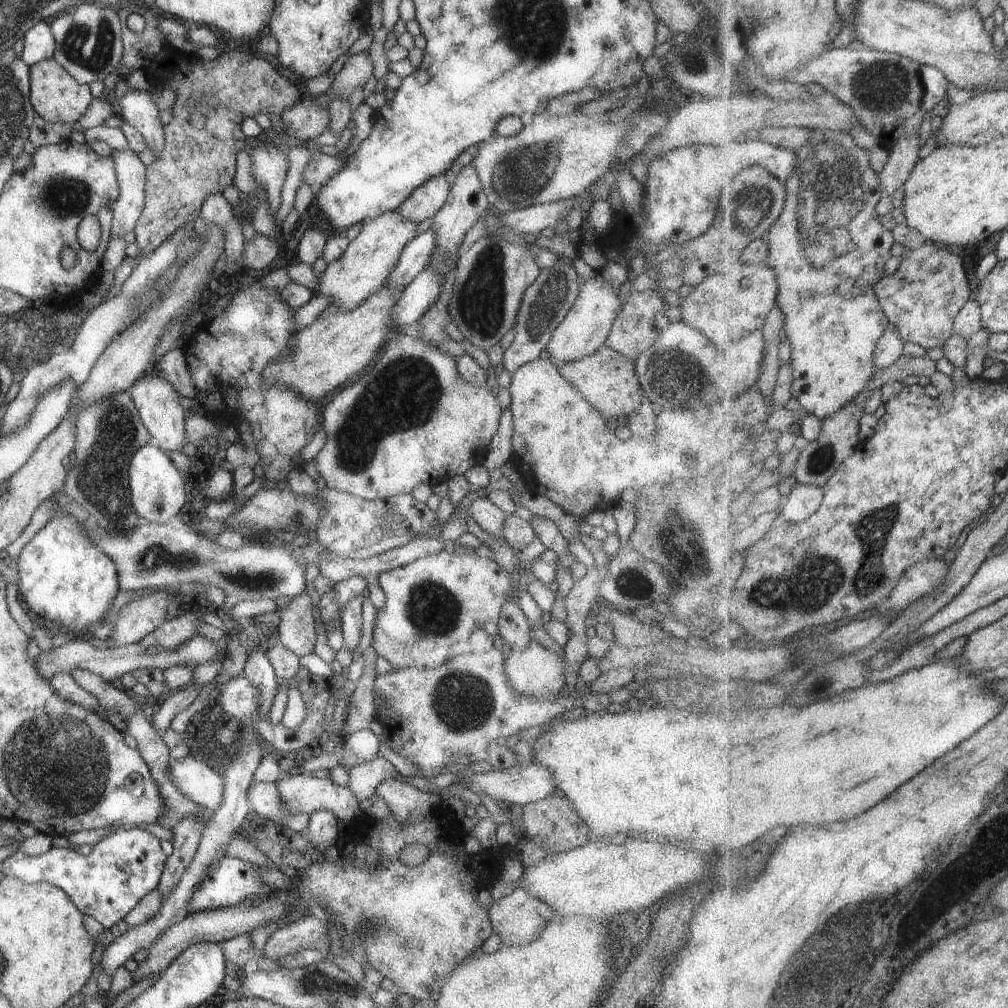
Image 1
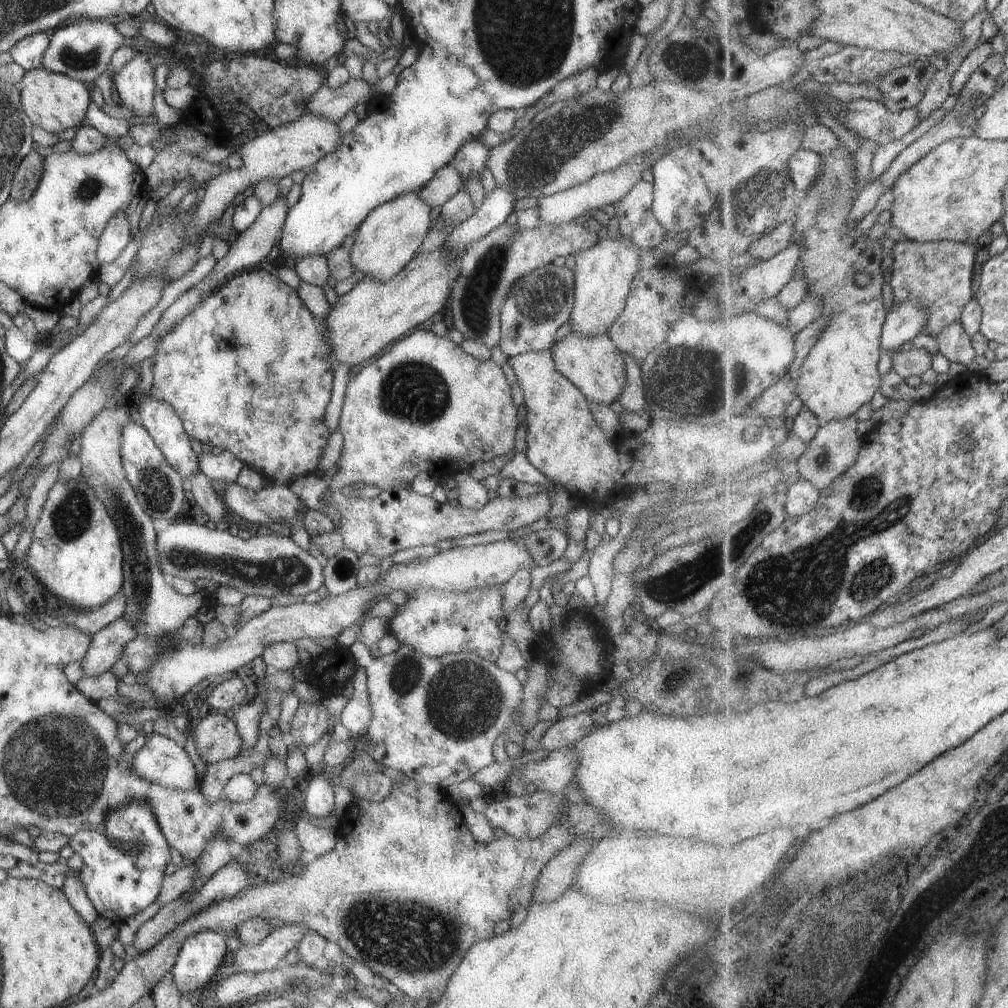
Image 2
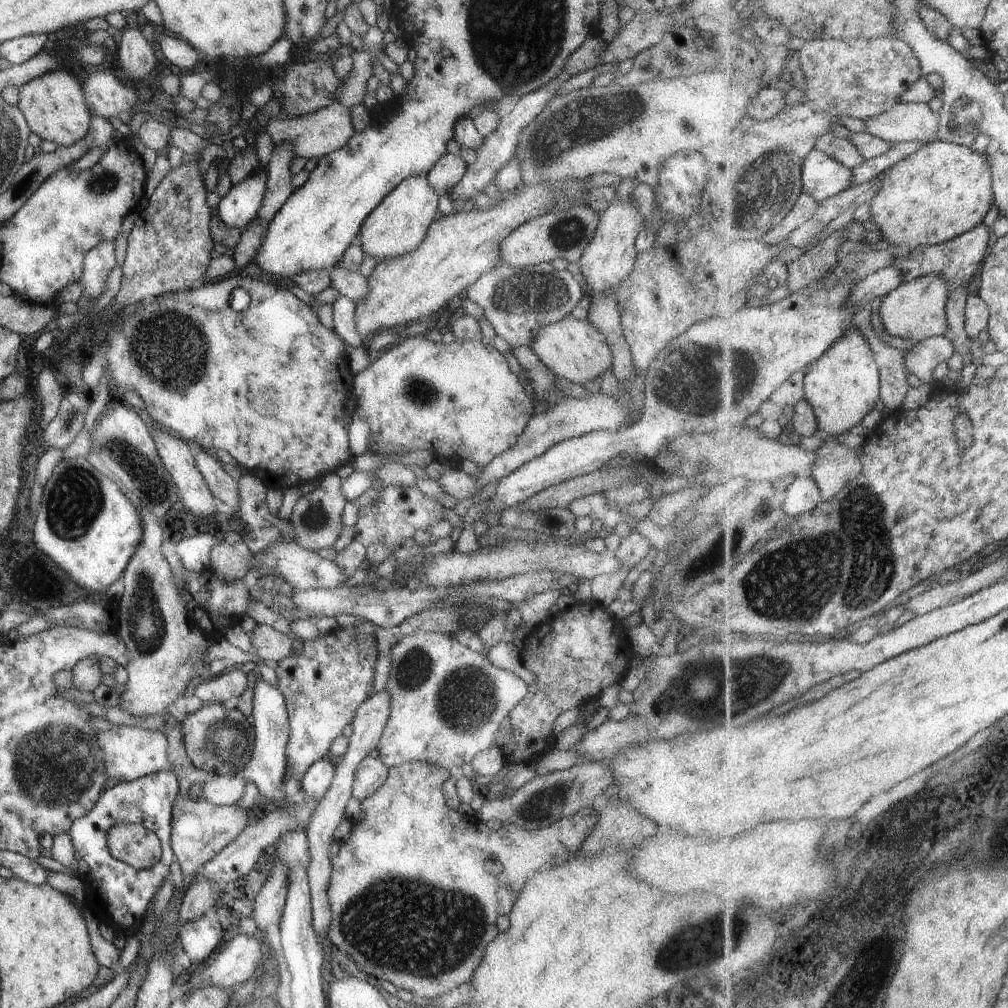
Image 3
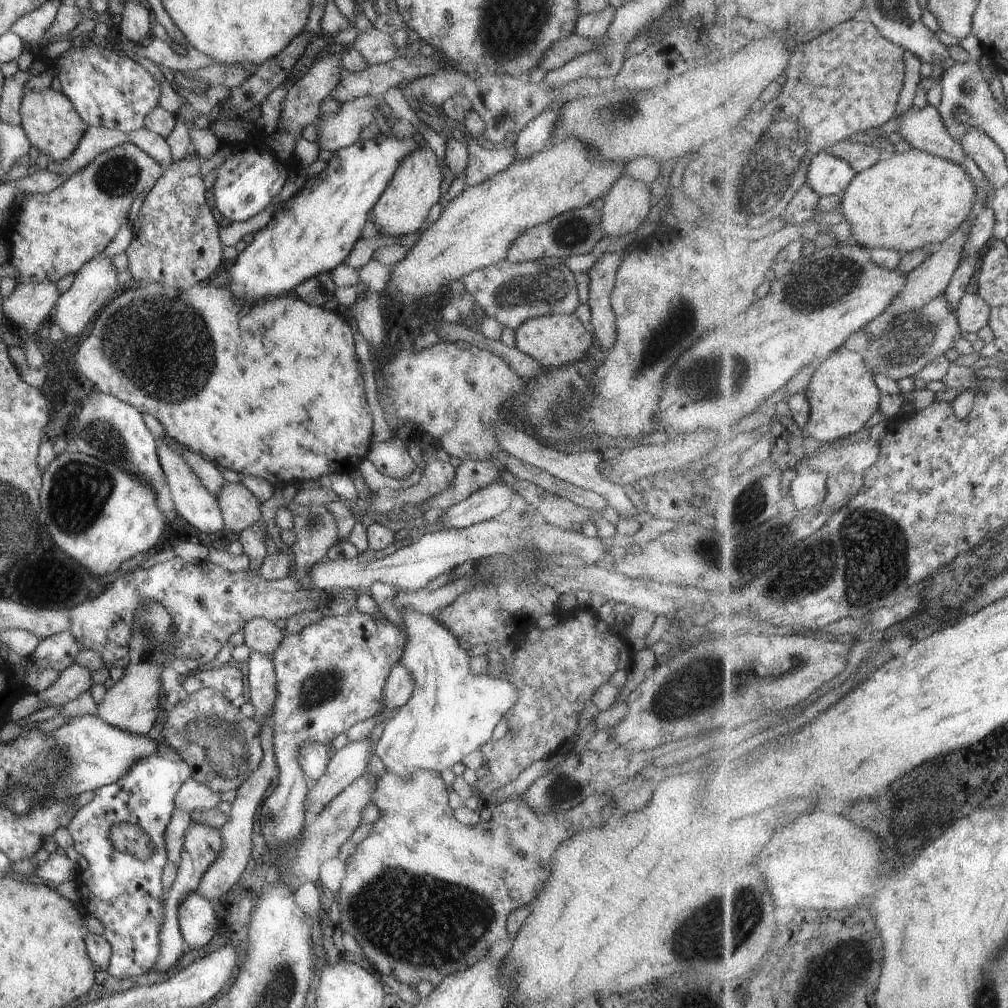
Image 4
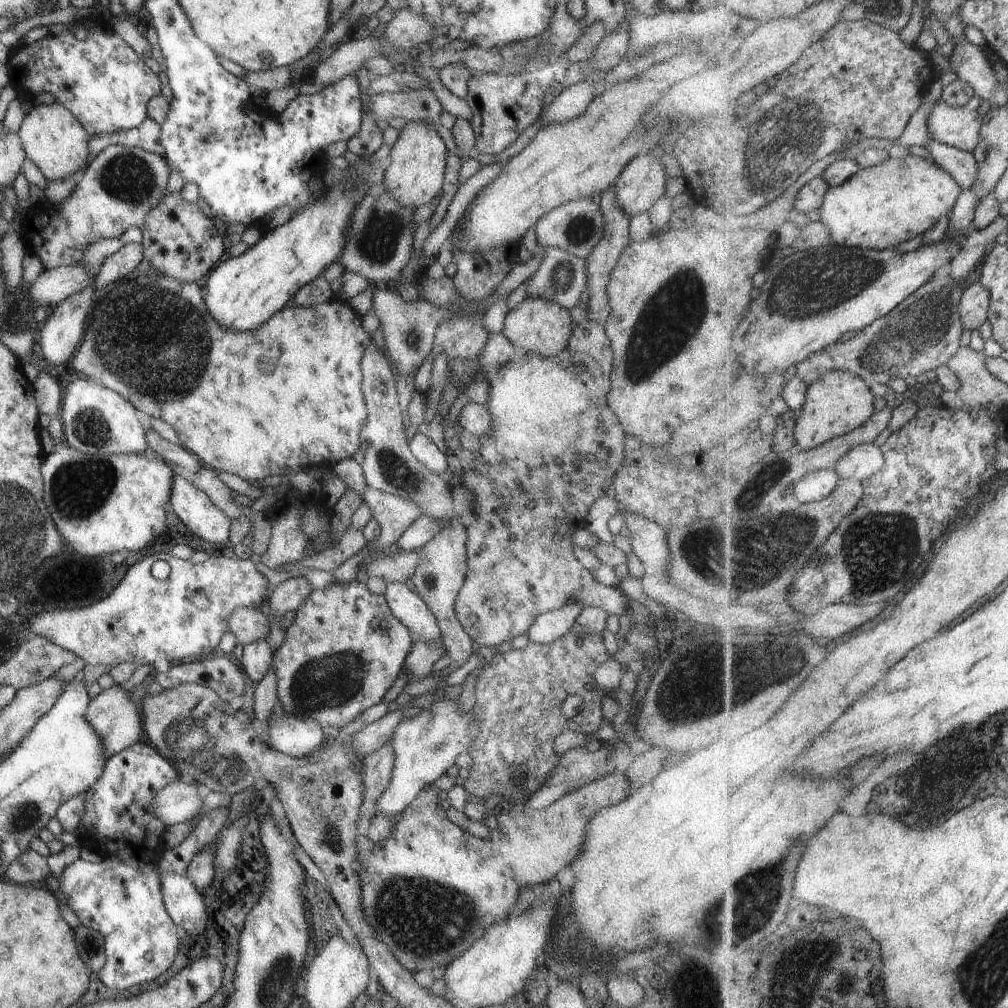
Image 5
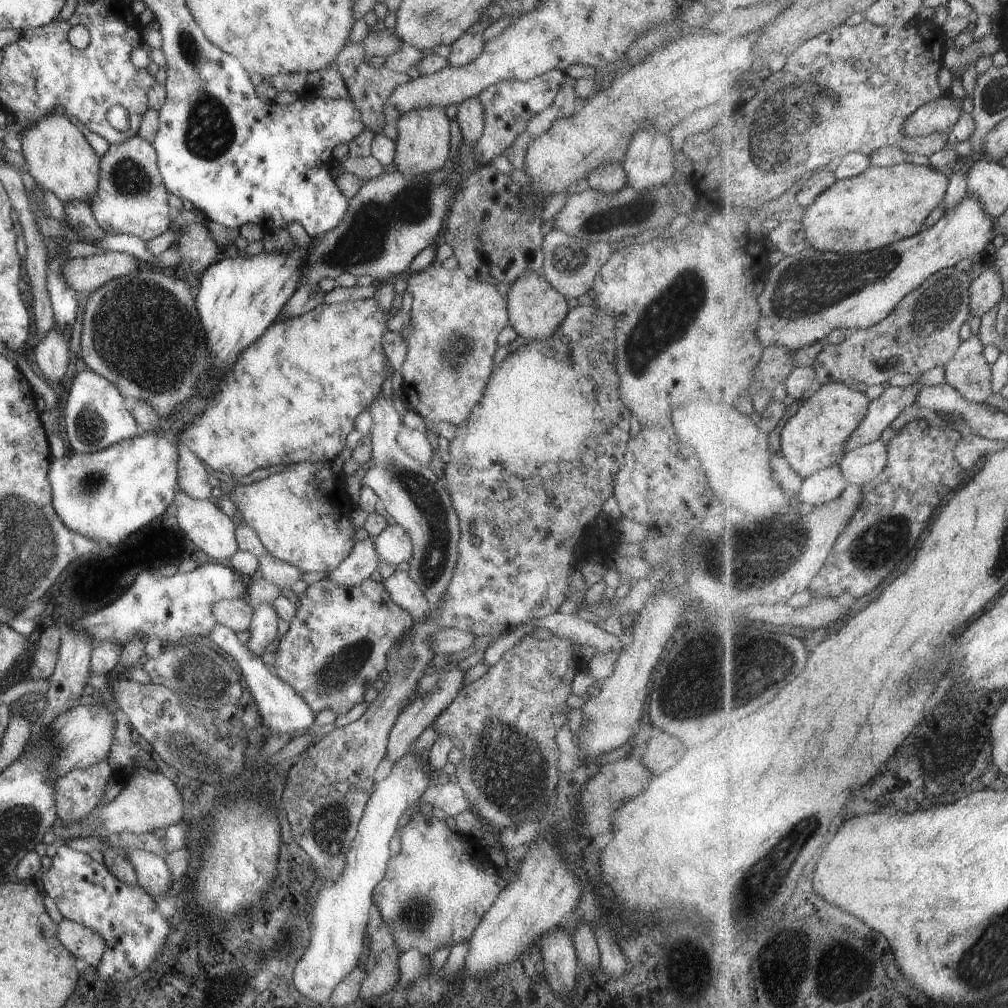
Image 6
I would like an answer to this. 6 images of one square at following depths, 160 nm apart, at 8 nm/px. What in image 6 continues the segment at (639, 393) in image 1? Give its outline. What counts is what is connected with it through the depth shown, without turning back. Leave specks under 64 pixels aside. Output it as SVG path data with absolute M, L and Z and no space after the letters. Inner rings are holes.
M533 271L517 277L504 299L508 316L506 324L528 341L548 339L568 315L566 298L561 296L540 272Z

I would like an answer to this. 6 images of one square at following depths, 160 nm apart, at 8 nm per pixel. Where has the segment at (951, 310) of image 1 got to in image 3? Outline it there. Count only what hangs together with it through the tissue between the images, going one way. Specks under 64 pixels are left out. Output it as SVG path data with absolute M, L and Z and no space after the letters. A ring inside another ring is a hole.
M985 222L973 230L958 236L946 243L927 245L924 247L909 248L904 246L893 247L893 267L900 271L901 282L906 283L913 279L923 278L925 275L940 275L946 280L948 294L951 296L957 289L967 287L975 272L979 270L981 262L985 260L991 229Z

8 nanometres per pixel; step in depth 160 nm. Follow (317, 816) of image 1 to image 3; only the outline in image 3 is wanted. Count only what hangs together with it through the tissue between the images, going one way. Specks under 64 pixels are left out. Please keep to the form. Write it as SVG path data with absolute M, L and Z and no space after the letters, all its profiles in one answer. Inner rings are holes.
M329 757L317 759L311 763L300 780L300 788L305 796L317 802L324 797L334 775L335 761Z

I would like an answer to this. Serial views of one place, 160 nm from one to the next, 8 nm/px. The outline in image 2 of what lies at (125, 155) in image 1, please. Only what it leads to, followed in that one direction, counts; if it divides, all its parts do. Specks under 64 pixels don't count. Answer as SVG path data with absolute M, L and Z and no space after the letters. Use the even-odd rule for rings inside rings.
M125 210L117 211L105 224L96 248L98 266L117 258L130 239L130 222Z

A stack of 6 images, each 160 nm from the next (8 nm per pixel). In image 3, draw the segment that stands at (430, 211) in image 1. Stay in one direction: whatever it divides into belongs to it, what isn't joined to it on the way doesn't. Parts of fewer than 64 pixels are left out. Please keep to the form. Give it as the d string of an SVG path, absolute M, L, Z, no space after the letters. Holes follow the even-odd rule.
M443 153L426 175L426 181L439 195L446 194L464 175L467 164L460 156Z

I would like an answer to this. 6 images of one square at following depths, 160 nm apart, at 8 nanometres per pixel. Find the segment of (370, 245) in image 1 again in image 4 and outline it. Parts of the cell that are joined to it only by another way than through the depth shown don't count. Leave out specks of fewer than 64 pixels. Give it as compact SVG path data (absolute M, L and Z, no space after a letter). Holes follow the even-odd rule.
M418 144L417 149L400 160L390 182L370 208L369 221L372 229L381 235L394 237L415 232L423 224L429 208L440 199L441 181L439 160L427 144Z

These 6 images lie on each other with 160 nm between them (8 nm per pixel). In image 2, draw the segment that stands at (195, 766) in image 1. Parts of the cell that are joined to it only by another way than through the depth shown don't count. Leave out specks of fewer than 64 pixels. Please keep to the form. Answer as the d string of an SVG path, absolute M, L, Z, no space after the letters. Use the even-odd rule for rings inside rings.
M157 733L146 738L143 747L133 754L132 771L142 779L162 787L200 792L200 778L197 777L197 772L187 753L179 744Z

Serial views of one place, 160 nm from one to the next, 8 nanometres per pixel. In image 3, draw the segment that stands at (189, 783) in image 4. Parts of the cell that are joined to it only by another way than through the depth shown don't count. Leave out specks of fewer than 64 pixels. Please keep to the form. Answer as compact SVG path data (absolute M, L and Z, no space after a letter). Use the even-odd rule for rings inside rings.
M241 772L210 776L204 781L200 797L214 805L233 805L241 798L244 784Z

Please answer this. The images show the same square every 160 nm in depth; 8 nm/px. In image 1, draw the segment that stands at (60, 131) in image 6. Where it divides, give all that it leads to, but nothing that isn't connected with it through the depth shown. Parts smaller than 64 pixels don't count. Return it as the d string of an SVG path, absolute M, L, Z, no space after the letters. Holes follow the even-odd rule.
M53 58L41 60L29 67L29 104L34 114L50 123L73 124L85 113L91 104L87 85L79 85Z

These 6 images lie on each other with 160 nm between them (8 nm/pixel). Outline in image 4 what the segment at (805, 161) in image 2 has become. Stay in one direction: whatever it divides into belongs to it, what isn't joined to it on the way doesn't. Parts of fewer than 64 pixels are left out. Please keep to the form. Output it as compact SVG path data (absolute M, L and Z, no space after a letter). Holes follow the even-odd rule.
M821 151L812 158L806 181L823 197L843 195L857 173L845 159Z

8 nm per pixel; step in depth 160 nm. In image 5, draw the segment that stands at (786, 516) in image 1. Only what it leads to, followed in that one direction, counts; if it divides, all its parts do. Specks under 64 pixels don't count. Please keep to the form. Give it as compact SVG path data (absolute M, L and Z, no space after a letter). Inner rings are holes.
M835 469L812 472L793 484L793 497L801 504L820 503L833 494L841 479Z

